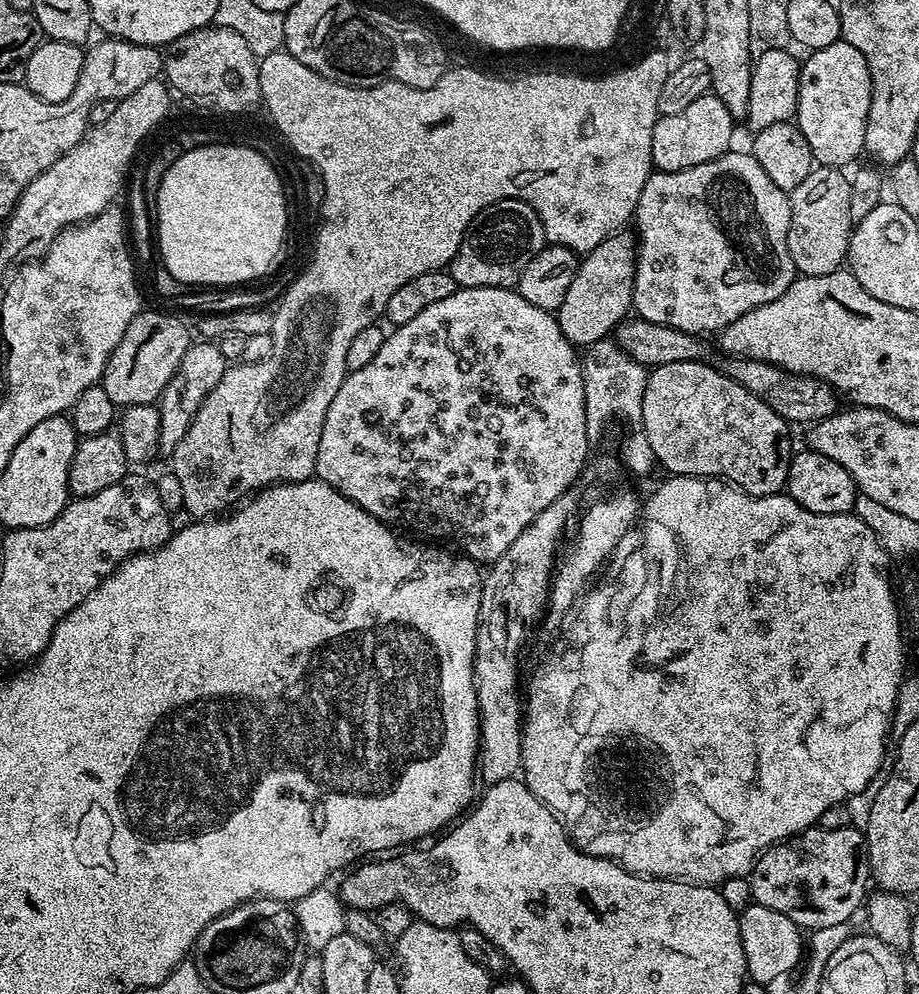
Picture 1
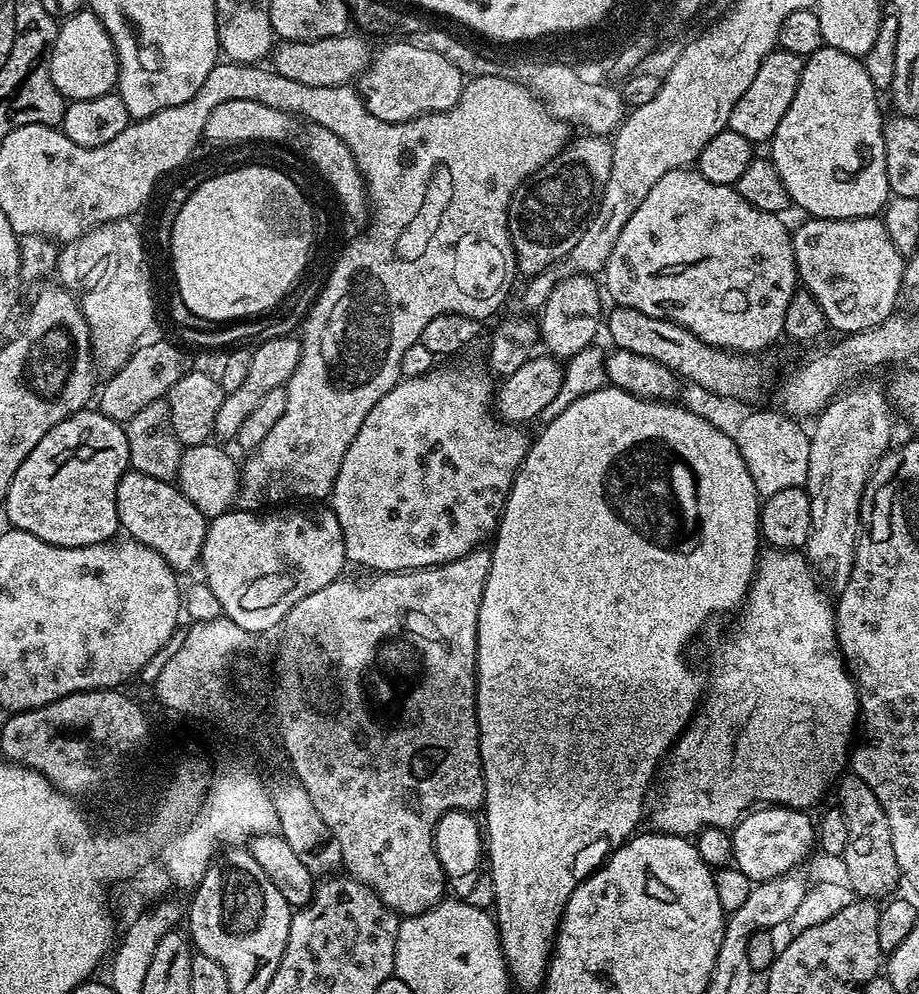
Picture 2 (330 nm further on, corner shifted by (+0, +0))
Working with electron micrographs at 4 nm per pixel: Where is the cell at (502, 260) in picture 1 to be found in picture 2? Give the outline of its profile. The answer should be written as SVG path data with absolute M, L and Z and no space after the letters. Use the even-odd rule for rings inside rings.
M591 134L581 135L581 140L573 139L546 166L542 166L533 176L525 178L516 193L508 201L508 233L512 239L512 249L516 255L516 267L525 277L537 276L560 259L578 242L585 226L592 219L598 197L604 184L610 178L612 166L612 140Z

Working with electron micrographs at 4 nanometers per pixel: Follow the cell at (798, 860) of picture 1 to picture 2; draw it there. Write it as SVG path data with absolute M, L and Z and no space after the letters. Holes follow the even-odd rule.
M757 806L737 822L731 829L734 842L734 854L732 855L734 867L742 870L746 878L753 882L773 880L775 876L784 876L787 872L799 869L800 863L807 858L816 848L816 824L811 820L807 811L799 808L782 808L779 806Z

